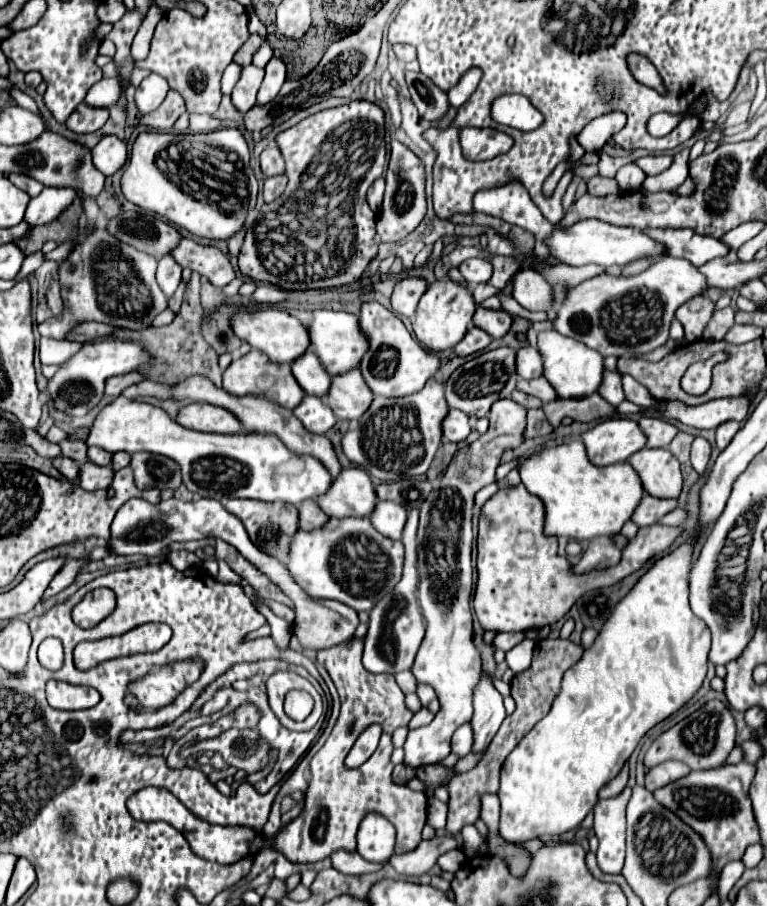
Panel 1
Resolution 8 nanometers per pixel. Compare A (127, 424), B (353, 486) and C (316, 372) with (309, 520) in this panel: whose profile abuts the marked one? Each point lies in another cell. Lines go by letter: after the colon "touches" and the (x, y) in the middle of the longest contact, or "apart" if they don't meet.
A: touches (305, 501)
B: touches (321, 508)
C: apart

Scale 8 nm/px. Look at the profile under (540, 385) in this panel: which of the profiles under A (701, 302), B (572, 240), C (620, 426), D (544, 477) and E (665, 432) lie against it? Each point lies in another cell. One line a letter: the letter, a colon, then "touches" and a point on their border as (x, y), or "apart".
A: apart
B: apart
C: apart
D: apart
E: apart

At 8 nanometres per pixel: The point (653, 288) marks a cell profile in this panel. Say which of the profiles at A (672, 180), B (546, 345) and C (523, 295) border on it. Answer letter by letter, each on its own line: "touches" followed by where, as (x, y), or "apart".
A: apart
B: touches (579, 340)
C: touches (556, 315)

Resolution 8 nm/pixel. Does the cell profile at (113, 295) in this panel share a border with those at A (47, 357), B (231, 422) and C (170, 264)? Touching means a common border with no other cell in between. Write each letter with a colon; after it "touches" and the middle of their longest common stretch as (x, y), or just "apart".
A: touches (54, 338)
B: apart
C: touches (157, 282)

